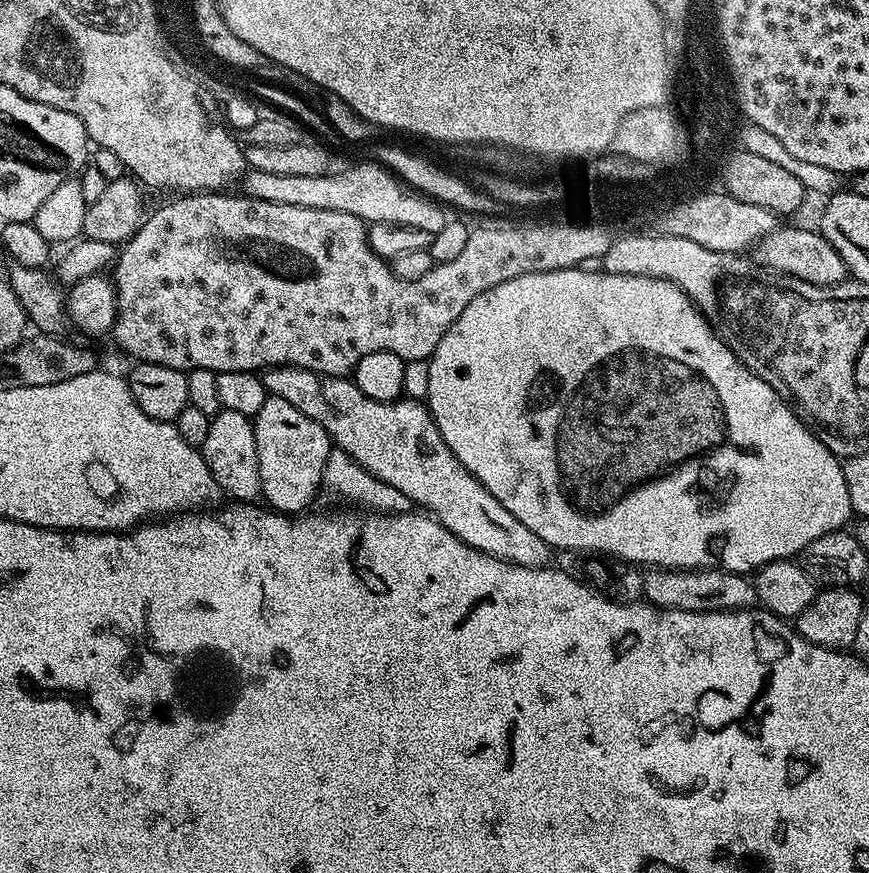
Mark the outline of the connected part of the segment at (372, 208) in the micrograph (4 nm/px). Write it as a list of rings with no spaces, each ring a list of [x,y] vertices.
[[[377,162],[356,164],[345,172],[329,171],[326,176],[287,176],[266,174],[266,170],[245,171],[242,177],[243,195],[253,196],[262,202],[282,206],[302,206],[306,210],[330,210],[354,214],[369,225],[378,222],[398,222],[402,226],[418,226],[418,230],[437,233],[442,227],[441,205],[423,192],[412,188],[395,173]]]

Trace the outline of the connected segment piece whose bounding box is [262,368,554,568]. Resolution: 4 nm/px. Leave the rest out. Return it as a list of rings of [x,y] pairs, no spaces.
[[[269,368],[263,373],[262,379],[271,395],[286,398],[286,402],[302,410],[306,418],[314,418],[314,422],[318,422],[318,426],[326,430],[339,451],[354,458],[354,462],[361,464],[374,478],[406,494],[409,502],[431,514],[442,526],[446,526],[446,530],[453,532],[459,540],[466,542],[474,550],[527,568],[546,568],[553,563],[553,549],[544,544],[542,538],[534,534],[534,530],[522,526],[522,522],[518,522],[518,518],[514,518],[514,514],[510,514],[510,510],[506,510],[506,506],[502,506],[502,502],[498,502],[498,498],[494,498],[494,494],[490,494],[490,490],[486,490],[486,486],[482,486],[482,482],[478,482],[478,478],[474,478],[474,474],[470,474],[470,470],[462,466],[462,462],[458,462],[450,446],[446,446],[432,413],[421,401],[401,398],[388,404],[374,402],[374,398],[366,398],[366,394],[358,390],[355,379],[317,376],[315,372],[305,368]]]

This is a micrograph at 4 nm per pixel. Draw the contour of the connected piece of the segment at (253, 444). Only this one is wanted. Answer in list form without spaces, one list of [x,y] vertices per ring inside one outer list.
[[[221,409],[209,424],[204,442],[201,444],[203,460],[210,466],[217,487],[238,502],[254,502],[260,495],[260,475],[257,472],[257,442],[251,417]]]

